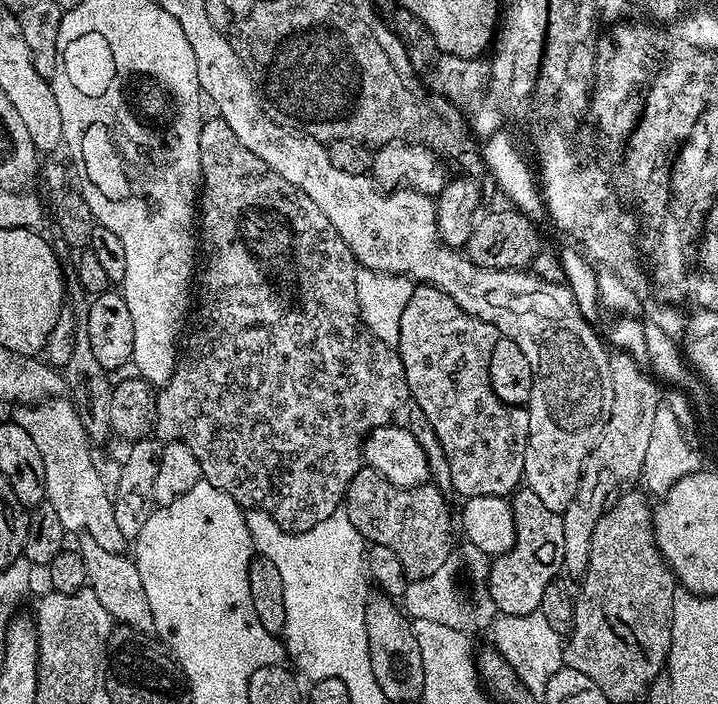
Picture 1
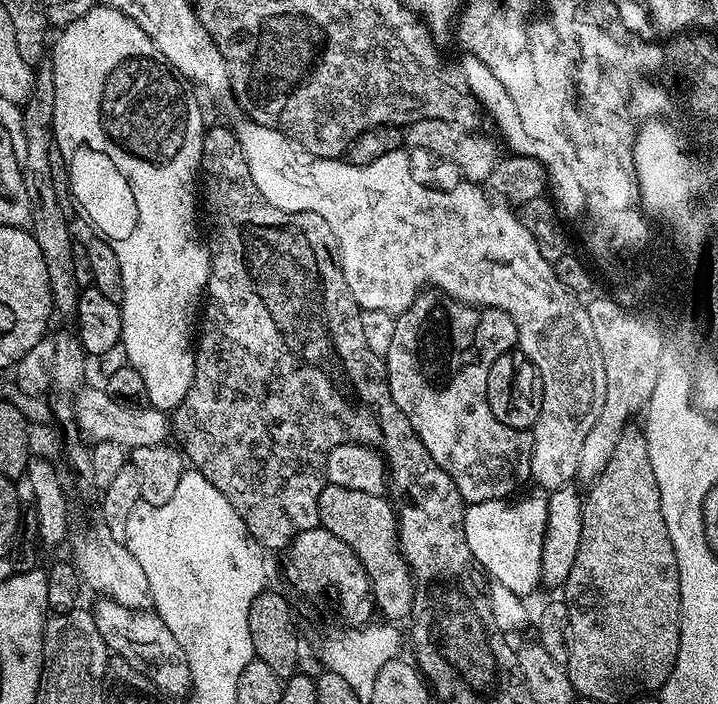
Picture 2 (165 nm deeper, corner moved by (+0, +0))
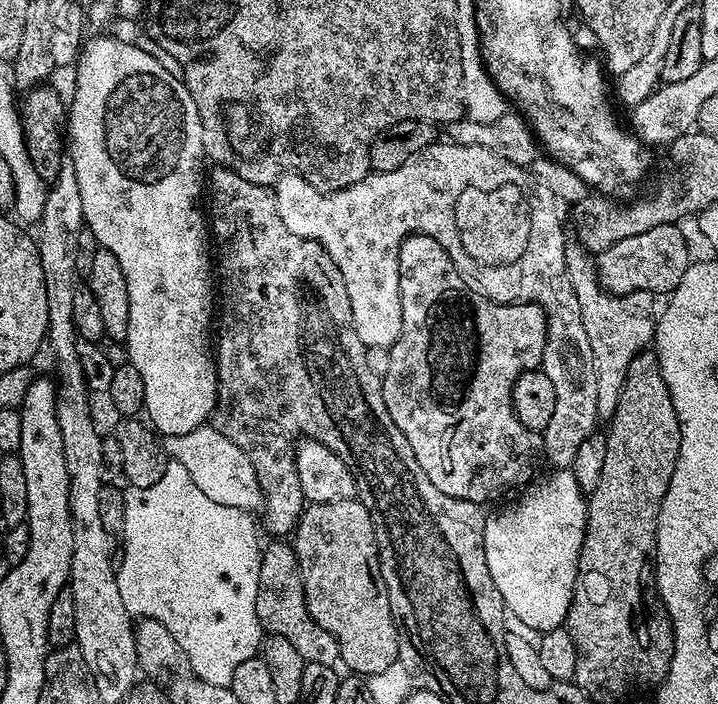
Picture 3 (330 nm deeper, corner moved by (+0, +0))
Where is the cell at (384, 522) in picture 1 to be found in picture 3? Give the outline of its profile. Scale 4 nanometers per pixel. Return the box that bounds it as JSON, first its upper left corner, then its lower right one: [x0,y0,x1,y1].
[294,498,400,678]

